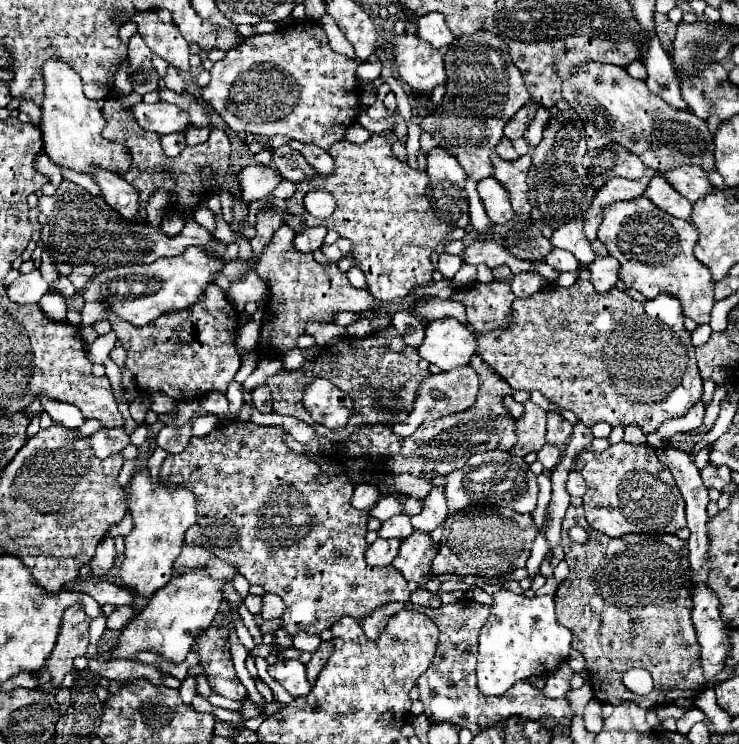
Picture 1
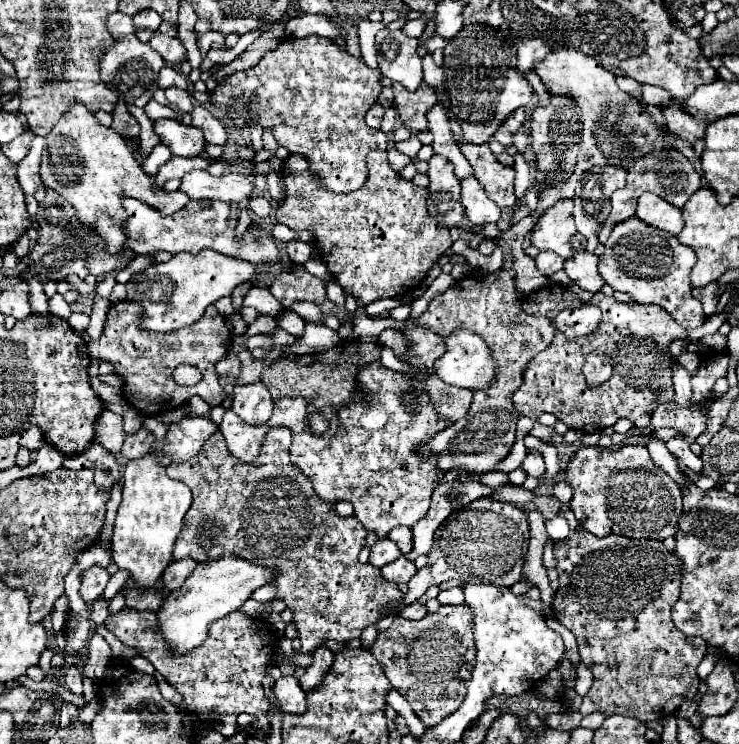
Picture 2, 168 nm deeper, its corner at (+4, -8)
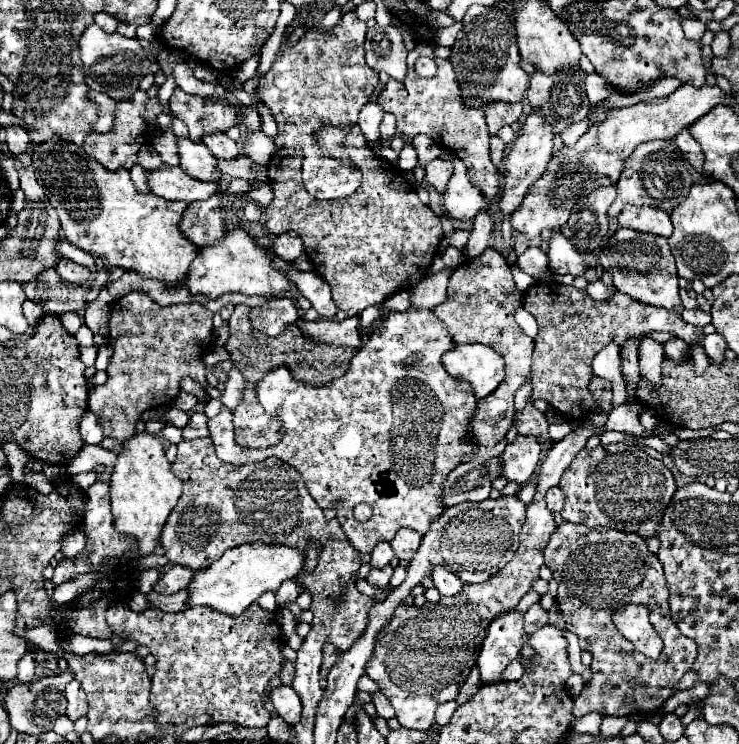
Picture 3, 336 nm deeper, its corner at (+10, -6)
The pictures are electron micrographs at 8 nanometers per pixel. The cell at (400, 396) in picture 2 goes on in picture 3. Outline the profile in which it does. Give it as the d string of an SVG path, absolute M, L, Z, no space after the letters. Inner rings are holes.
M409 308L405 312L393 312L389 314L385 320L383 320L383 328L375 328L375 332L369 336L369 340L365 342L365 346L353 356L351 360L351 366L347 370L345 376L341 378L335 378L331 384L327 386L321 386L321 388L315 388L315 386L309 386L309 384L301 384L297 380L293 380L293 376L289 374L289 370L285 366L281 368L275 368L273 372L267 372L255 386L255 394L257 394L257 400L259 404L265 408L265 412L269 416L275 416L279 418L283 424L285 424L285 436L283 440L277 444L277 446L271 446L267 450L243 450L241 446L235 444L235 438L233 438L233 428L231 428L231 412L227 408L223 408L217 416L213 416L209 420L209 432L213 432L213 444L215 444L215 452L217 452L217 458L227 462L227 464L235 464L235 466L241 466L241 464L249 464L249 462L259 462L259 460L265 460L269 456L277 456L279 460L283 460L285 464L293 466L301 478L305 480L307 484L307 490L309 494L313 496L313 500L321 506L321 508L327 508L327 506L335 506L337 510L337 520L341 524L341 528L345 530L345 534L349 536L351 544L361 552L361 554L371 554L375 544L377 542L391 542L397 534L399 528L411 528L419 534L425 534L425 530L429 530L431 522L437 520L443 510L447 506L441 506L441 484L445 484L445 478L449 476L451 470L455 470L465 456L469 454L475 454L477 452L477 444L471 442L469 438L469 424L471 424L471 418L475 414L475 408L477 408L477 398L473 394L473 388L469 386L469 382L465 380L459 380L459 378L453 378L447 374L447 370L443 368L443 362L441 362L441 356L449 350L453 350L455 342L449 338L449 332L445 330L445 324L433 314L433 310L419 310L419 308ZM359 502L365 502L373 508L373 516L367 520L367 522L357 522L353 518L353 508L355 504Z

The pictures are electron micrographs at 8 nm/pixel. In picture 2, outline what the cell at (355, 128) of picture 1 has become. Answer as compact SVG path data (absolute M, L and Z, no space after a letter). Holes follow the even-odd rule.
M395 106L385 108L383 120L381 120L381 130L383 130L383 132L391 132L391 130L395 130L395 122L397 122L397 112L395 112Z

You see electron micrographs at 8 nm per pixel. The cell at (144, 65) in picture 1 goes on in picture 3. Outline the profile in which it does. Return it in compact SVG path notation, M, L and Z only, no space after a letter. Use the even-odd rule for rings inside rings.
M97 24L87 26L87 30L81 34L79 50L81 50L83 72L85 72L85 84L91 90L105 92L115 100L129 98L139 88L139 82L147 72L159 72L159 64L149 60L145 48L139 44L139 40L125 38L117 32L107 34Z

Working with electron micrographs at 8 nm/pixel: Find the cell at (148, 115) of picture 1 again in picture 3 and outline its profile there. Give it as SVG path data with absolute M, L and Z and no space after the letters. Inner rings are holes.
M177 140L179 144L179 158L181 158L181 168L193 176L201 178L203 182L221 182L223 174L217 170L217 158L209 152L209 148L203 142L191 142L187 140Z

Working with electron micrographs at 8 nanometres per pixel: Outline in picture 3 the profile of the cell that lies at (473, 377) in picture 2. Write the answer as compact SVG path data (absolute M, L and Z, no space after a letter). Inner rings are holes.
M457 344L443 356L443 366L451 376L471 382L479 400L497 390L499 382L505 380L505 360L483 344Z

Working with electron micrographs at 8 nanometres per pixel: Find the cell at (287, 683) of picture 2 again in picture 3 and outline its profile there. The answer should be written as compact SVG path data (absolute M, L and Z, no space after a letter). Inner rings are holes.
M279 686L271 692L271 702L277 710L277 714L287 722L287 724L297 724L301 720L301 700L297 692L291 686Z

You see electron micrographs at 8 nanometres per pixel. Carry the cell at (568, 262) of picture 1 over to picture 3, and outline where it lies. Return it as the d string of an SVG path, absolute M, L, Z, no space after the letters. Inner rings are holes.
M527 248L523 254L517 256L517 266L535 280L543 278L549 272L547 254L541 248Z

